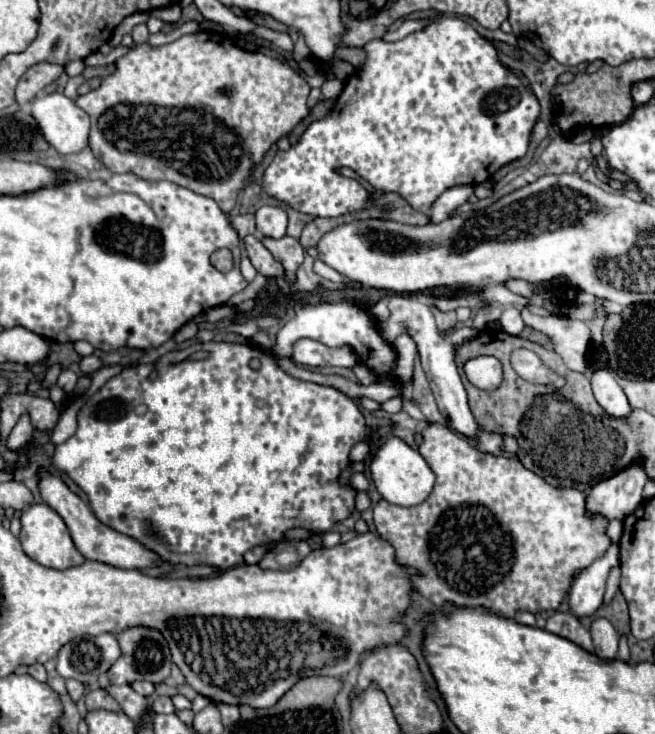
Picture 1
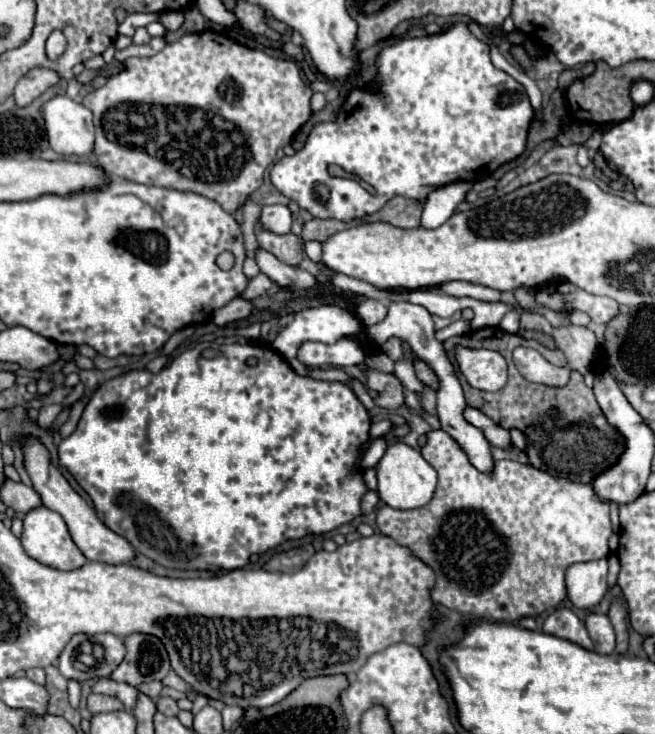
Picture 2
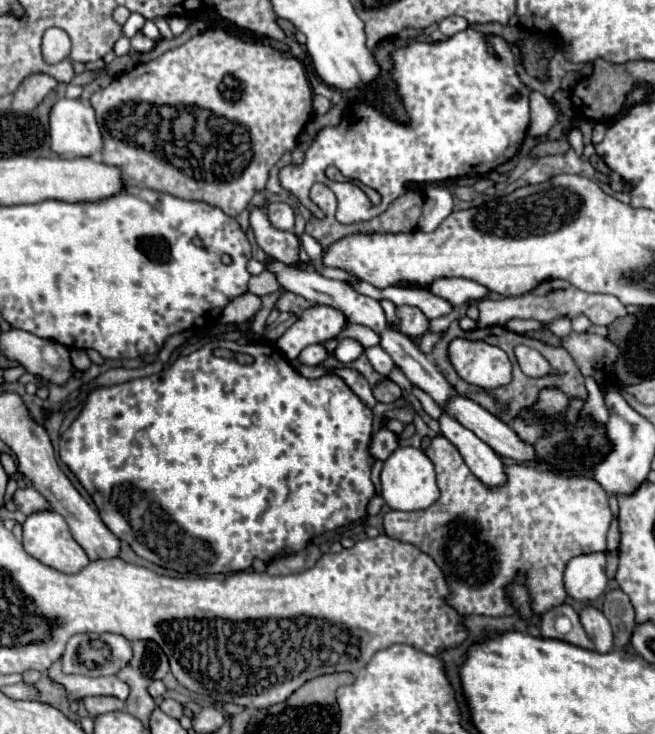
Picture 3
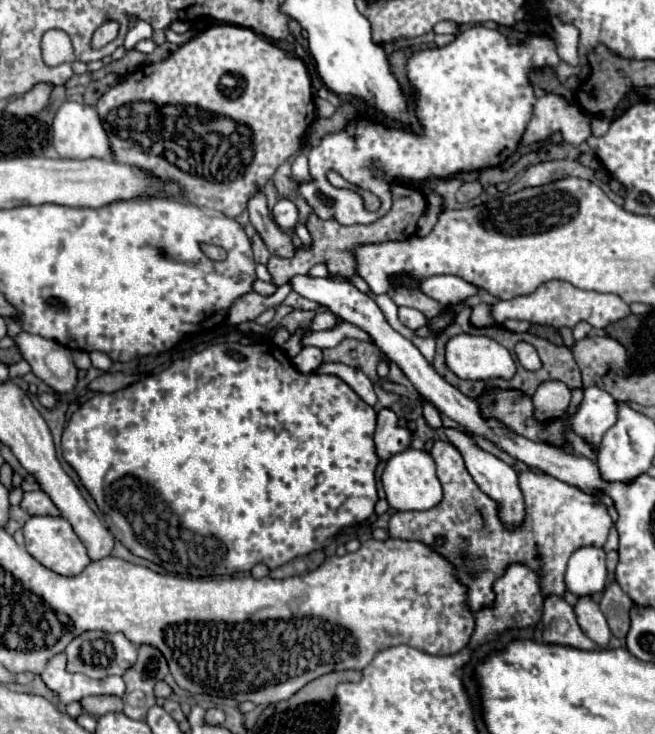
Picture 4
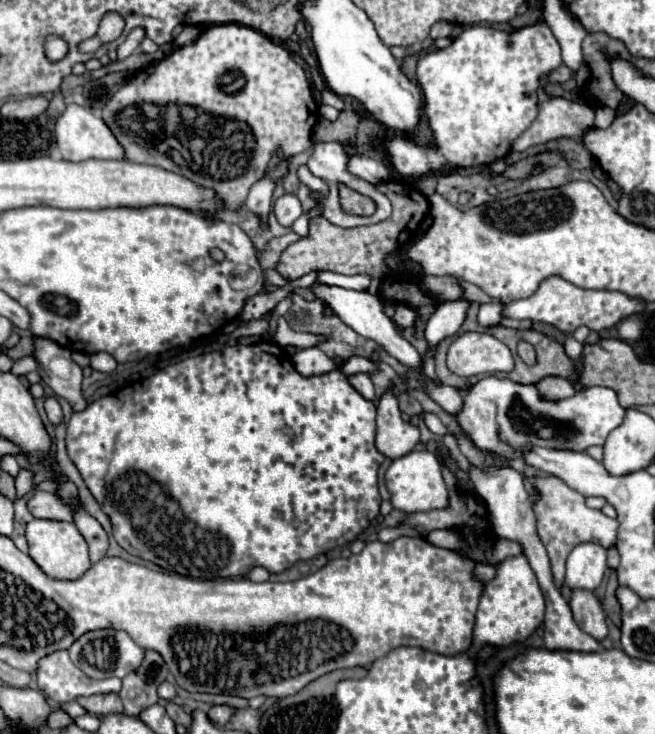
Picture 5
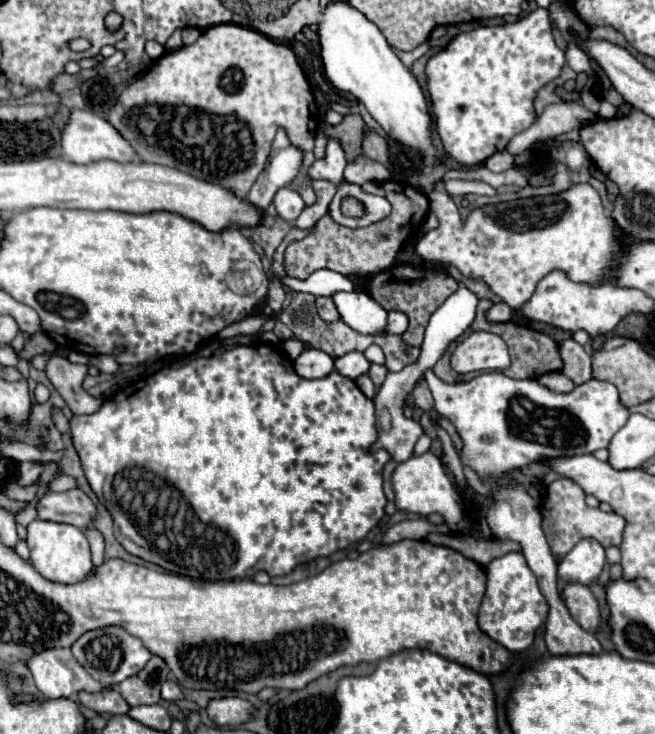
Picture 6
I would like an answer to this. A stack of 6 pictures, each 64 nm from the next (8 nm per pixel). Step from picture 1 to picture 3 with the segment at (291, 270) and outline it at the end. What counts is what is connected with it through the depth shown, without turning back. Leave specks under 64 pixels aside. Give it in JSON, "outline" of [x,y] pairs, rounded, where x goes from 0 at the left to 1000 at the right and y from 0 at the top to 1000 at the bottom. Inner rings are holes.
{"outline":[[[403,283],[382,286],[382,308],[391,319],[391,330],[409,349],[434,360],[446,360],[455,354],[455,335],[458,335],[455,322],[449,316],[431,316],[418,311]]]}

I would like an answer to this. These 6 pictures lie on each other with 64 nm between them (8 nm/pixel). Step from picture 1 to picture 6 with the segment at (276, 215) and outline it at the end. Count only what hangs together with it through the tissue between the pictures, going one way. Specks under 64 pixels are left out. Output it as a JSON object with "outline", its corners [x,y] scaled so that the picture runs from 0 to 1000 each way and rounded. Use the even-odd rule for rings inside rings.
{"outline":[[[434,253],[434,256],[427,256],[427,259],[421,262],[421,267],[418,267],[418,281],[421,281],[421,289],[424,289],[424,294],[427,294],[431,300],[441,307],[443,302],[449,302],[450,308],[458,289],[461,289],[461,283],[464,283],[464,272],[461,272],[461,267],[458,267],[452,259]]]}

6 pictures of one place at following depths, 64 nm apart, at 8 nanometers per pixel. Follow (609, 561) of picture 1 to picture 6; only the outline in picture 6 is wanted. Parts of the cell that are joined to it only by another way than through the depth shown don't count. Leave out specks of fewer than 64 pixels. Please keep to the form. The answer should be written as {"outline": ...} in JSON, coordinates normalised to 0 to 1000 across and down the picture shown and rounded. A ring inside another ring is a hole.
{"outline":[[[892,733],[852,766],[852,785],[867,793],[901,796],[916,785],[922,766],[925,760],[916,738]]]}

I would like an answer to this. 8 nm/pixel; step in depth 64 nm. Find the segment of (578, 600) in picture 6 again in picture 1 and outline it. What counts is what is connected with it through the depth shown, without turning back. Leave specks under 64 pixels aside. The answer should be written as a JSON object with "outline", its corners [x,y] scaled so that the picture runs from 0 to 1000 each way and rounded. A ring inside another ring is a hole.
{"outline":[[[910,842],[910,845],[904,845],[901,861],[904,861],[907,880],[910,880],[910,891],[916,896],[940,896],[944,864],[940,864],[940,856],[934,853],[934,847],[925,842]]]}

